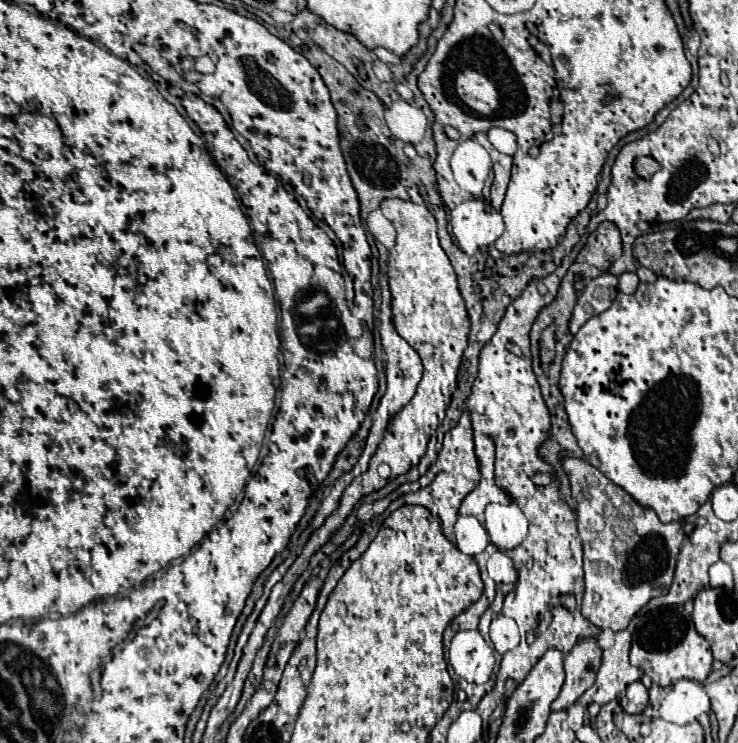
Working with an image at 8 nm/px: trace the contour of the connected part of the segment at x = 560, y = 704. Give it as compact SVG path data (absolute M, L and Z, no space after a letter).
M596 638L580 640L564 660L566 680L562 684L560 696L552 702L552 710L570 708L596 680L596 670L600 668L602 648Z

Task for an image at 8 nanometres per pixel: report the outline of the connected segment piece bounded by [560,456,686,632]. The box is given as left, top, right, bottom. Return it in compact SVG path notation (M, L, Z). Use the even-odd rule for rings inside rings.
M562 456L560 458L564 472L570 480L572 498L576 500L576 522L578 522L578 534L582 538L584 546L584 582L586 592L582 600L582 616L596 624L598 628L612 628L614 632L624 630L632 616L648 604L650 598L656 598L662 594L662 588L656 588L656 584L664 584L664 594L672 586L674 570L678 552L684 540L684 520L678 522L660 522L656 512L648 506L640 506L626 490L616 486L612 480L608 480L600 470L596 470L590 462L584 458L574 456ZM596 522L602 522L604 526L598 530ZM616 570L622 570L622 578L616 576Z

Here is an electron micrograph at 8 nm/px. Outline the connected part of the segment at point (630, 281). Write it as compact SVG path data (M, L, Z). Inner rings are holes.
M624 272L620 276L620 292L624 292L624 294L634 294L638 284L640 284L640 280L634 272Z

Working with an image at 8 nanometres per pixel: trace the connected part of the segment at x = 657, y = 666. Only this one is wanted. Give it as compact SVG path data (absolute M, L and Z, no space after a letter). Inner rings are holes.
M662 606L640 618L632 636L630 664L648 674L652 682L670 686L680 678L706 680L712 668L712 652L708 640L696 632L694 622L684 606Z

